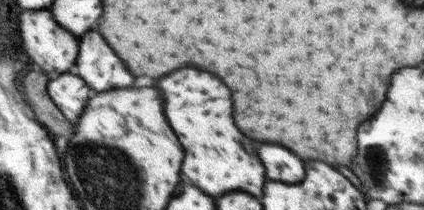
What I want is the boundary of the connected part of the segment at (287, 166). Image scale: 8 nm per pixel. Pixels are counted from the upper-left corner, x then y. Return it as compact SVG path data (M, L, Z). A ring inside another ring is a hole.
M263 145L261 157L265 157L265 165L269 165L269 179L283 183L301 183L305 177L303 161L285 147L279 145Z

